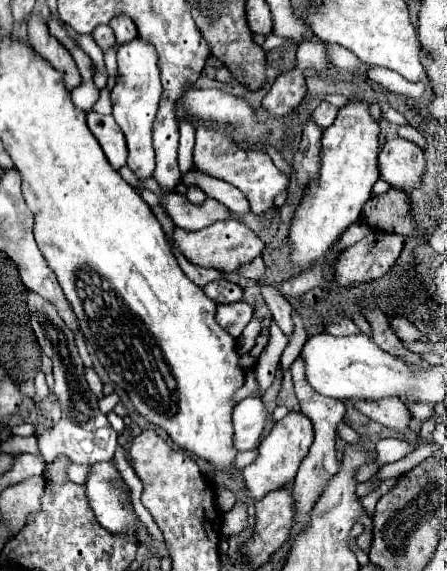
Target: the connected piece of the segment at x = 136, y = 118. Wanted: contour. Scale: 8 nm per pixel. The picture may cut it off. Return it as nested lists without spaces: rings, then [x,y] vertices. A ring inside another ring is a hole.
[[[139,36],[133,38],[131,44],[121,44],[117,48],[117,72],[121,80],[117,80],[117,84],[111,90],[113,118],[127,138],[127,148],[129,148],[127,166],[133,170],[133,174],[139,180],[147,180],[155,170],[151,126],[157,114],[161,90],[163,90],[159,80],[159,68],[157,68],[157,50],[147,40],[141,40]]]

